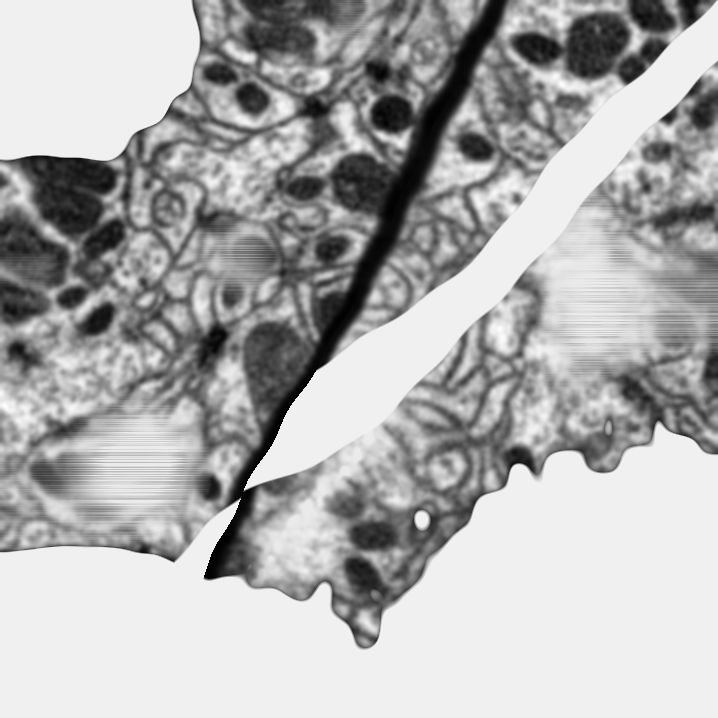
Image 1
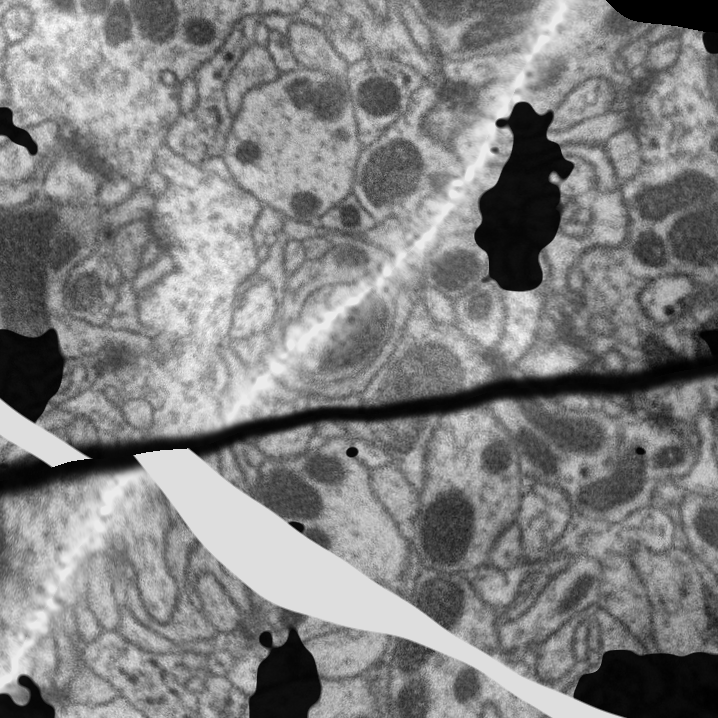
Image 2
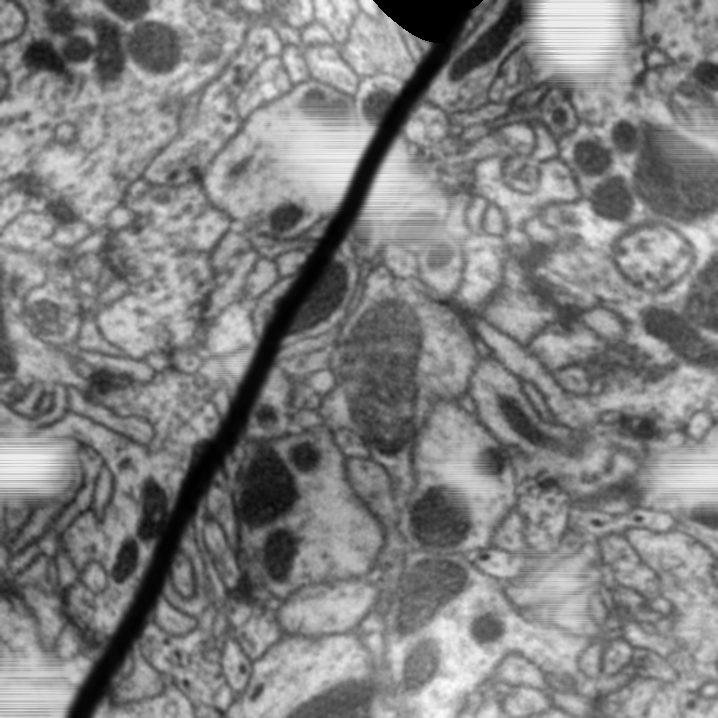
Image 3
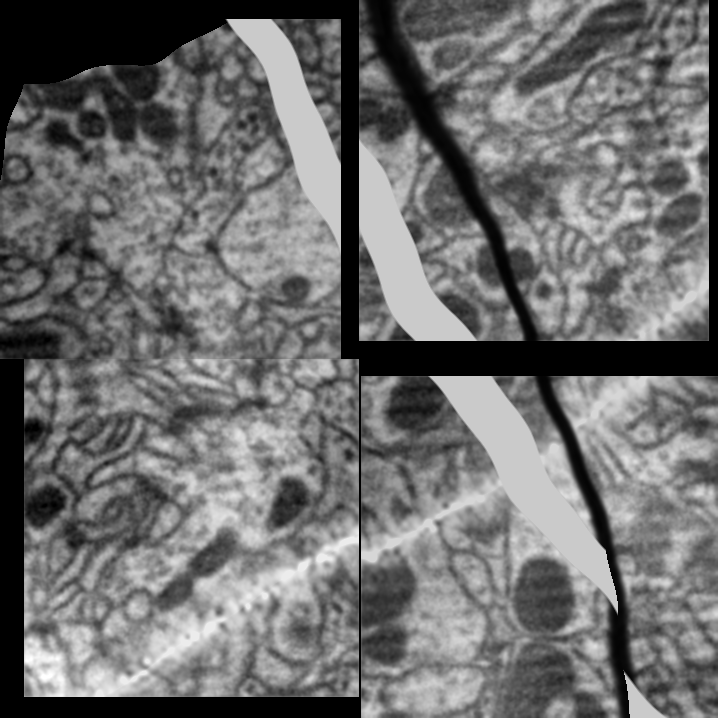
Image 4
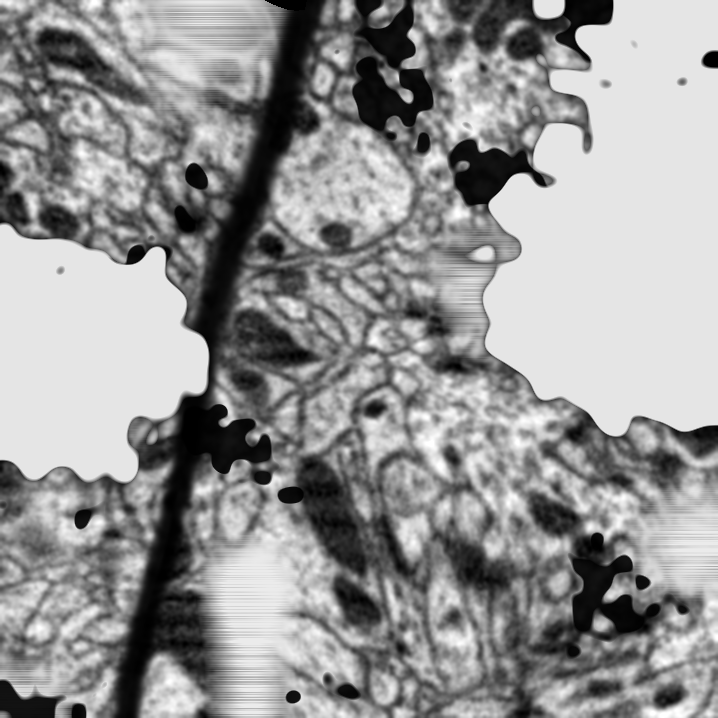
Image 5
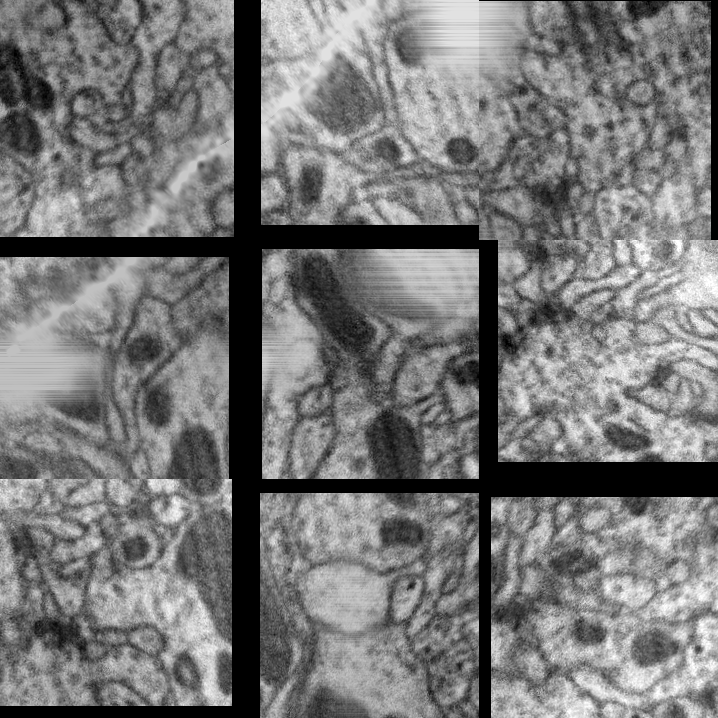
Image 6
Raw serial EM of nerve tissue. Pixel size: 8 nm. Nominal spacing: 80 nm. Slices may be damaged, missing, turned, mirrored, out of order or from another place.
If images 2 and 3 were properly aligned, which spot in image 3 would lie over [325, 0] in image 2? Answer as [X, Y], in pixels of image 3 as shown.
[330, 11]

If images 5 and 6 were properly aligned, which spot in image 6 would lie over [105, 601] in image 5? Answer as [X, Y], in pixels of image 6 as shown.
[101, 482]

